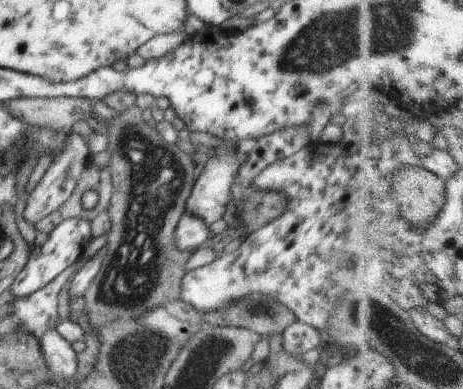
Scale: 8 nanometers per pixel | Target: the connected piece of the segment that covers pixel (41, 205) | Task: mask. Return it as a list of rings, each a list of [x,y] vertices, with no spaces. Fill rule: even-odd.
[[[70,131],[62,151],[56,154],[35,189],[28,194],[23,218],[35,224],[51,212],[55,212],[74,193],[79,177],[89,164],[91,156],[87,140],[81,134]]]

